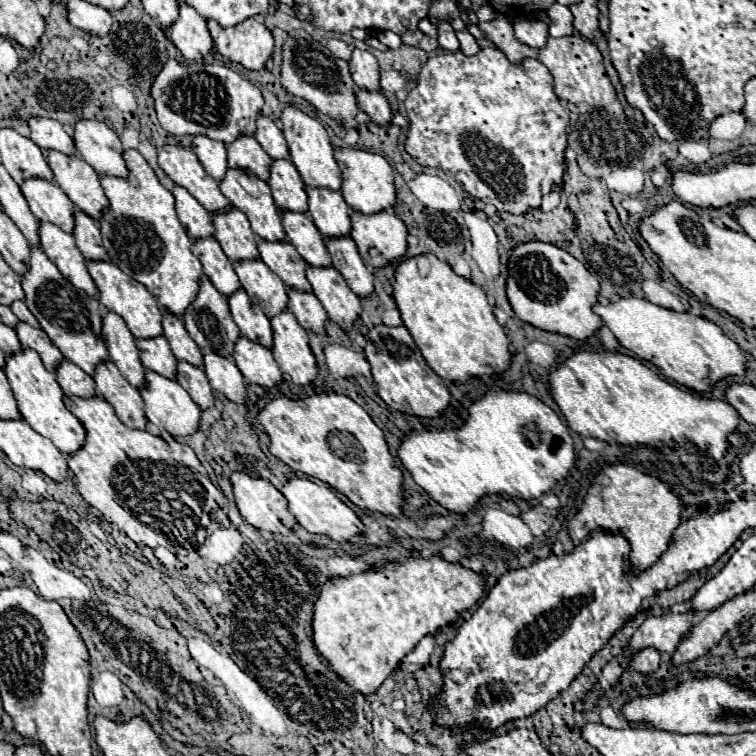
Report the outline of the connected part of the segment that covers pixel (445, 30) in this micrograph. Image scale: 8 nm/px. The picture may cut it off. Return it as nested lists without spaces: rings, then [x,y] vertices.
[[[436,22],[438,24],[438,42],[444,50],[448,52],[456,52],[460,48],[456,32],[452,30],[452,26],[448,22]]]

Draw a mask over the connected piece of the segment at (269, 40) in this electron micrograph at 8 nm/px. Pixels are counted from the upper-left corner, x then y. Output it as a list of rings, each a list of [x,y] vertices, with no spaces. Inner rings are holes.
[[[248,18],[232,28],[222,28],[208,20],[208,30],[216,50],[224,58],[238,62],[248,70],[262,70],[274,52],[274,38],[270,30],[256,18]]]

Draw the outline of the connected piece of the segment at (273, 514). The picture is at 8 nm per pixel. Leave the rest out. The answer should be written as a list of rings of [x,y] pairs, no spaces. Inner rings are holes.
[[[244,472],[232,474],[232,486],[240,516],[258,530],[290,534],[296,518],[288,512],[286,498],[268,480],[252,478]]]

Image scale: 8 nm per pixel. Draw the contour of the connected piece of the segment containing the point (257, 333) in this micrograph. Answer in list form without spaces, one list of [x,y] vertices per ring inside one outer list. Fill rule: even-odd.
[[[244,290],[234,292],[230,298],[230,312],[240,328],[240,334],[264,348],[272,348],[272,328],[266,314],[256,308]]]

